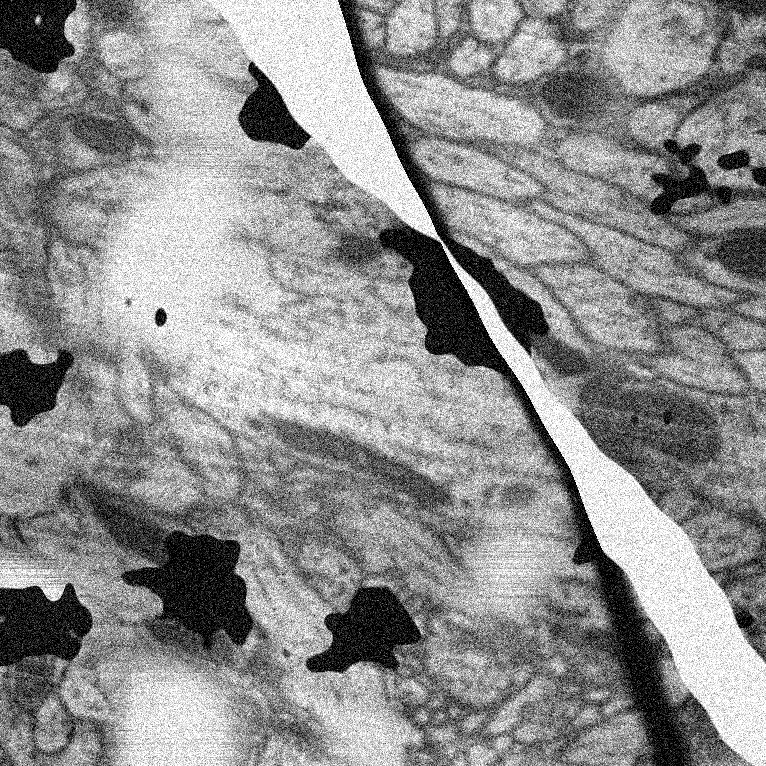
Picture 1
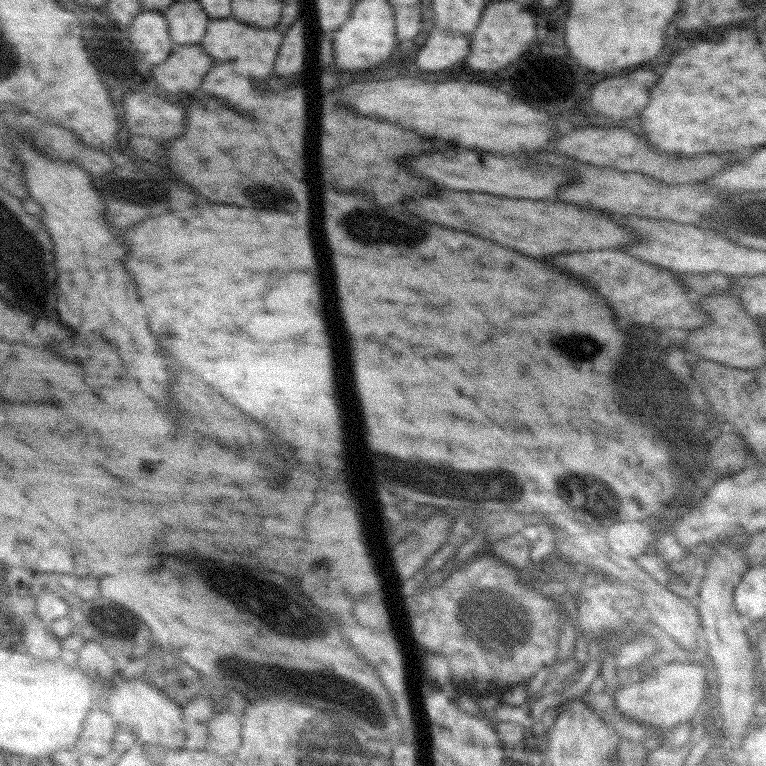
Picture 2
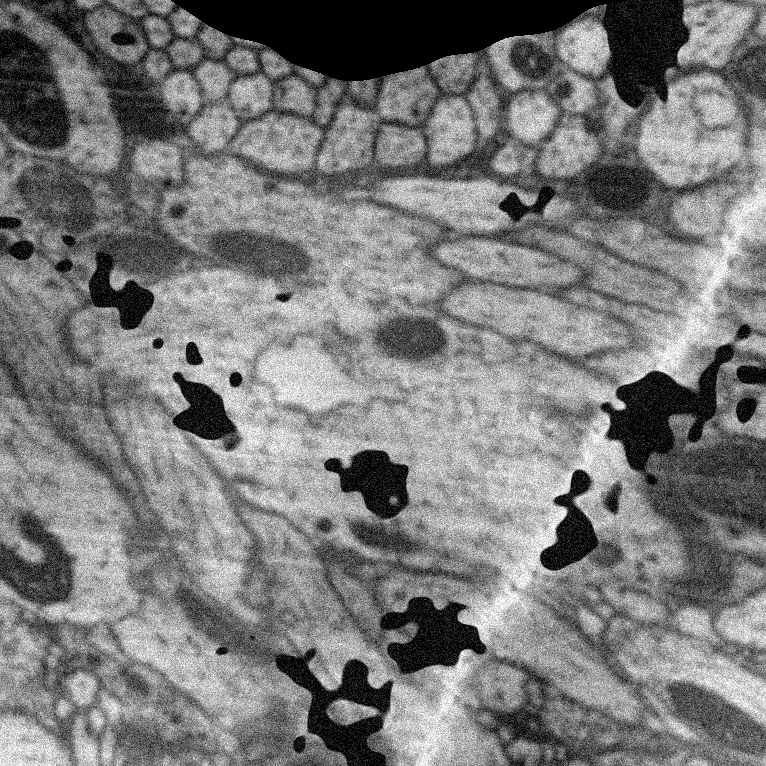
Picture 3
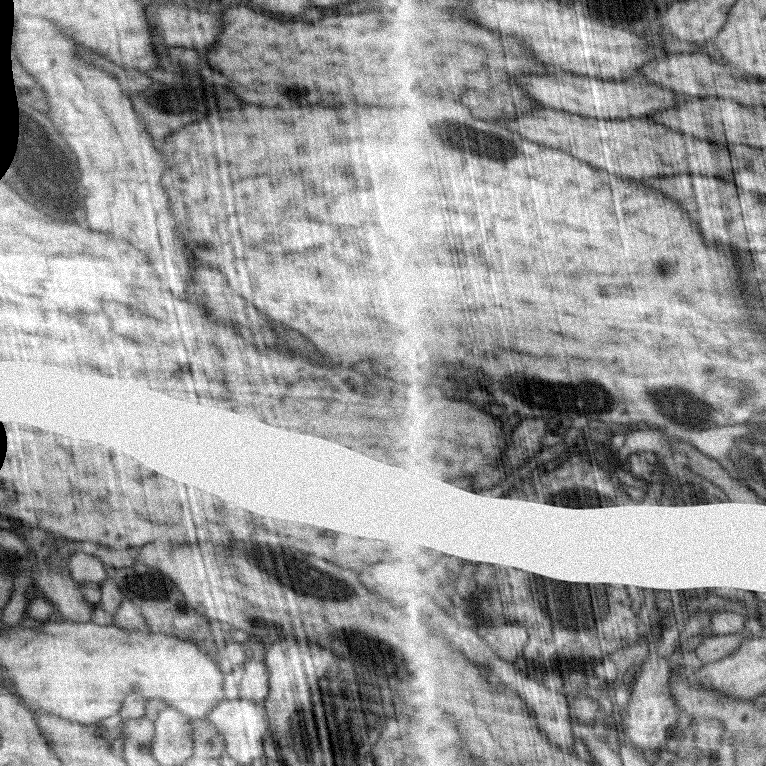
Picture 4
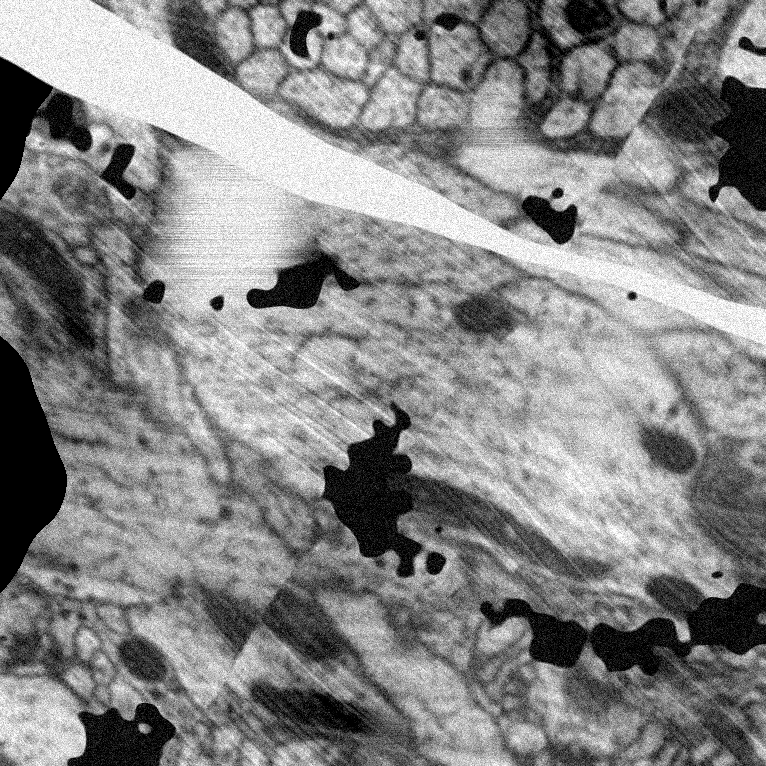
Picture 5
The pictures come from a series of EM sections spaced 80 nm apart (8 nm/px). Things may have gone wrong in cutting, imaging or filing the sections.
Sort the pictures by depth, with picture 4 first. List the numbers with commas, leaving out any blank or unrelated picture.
4, 2, 5, 1, 3

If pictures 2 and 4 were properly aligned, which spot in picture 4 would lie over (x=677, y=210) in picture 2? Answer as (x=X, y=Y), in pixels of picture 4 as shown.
(x=749, y=133)

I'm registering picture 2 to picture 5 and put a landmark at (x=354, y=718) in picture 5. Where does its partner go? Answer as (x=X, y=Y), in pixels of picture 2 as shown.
(x=326, y=687)

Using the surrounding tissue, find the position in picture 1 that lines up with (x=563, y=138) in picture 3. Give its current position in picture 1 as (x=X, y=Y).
(x=519, y=43)

